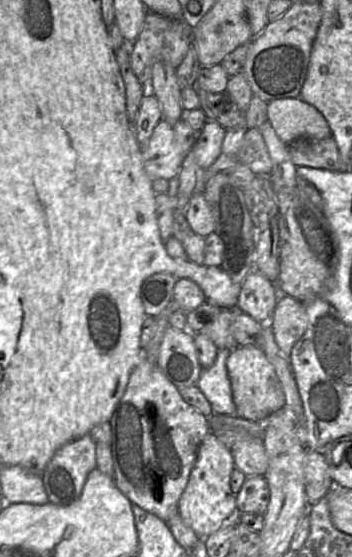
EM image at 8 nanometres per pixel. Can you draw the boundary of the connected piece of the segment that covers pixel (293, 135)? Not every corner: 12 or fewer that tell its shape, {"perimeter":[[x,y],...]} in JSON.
{"perimeter":[[300,97],[268,102],[285,144],[332,136],[324,116]]}

